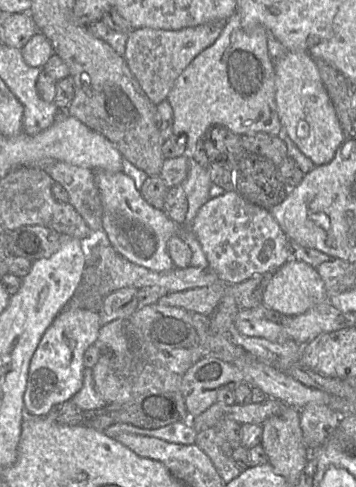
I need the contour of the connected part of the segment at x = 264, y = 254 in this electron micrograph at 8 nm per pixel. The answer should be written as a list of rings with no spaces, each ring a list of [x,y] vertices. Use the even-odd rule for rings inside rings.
[[[235,190],[208,199],[198,210],[189,229],[200,242],[208,266],[226,284],[240,283],[267,272],[273,273],[290,259],[288,236],[269,209],[248,202]]]

